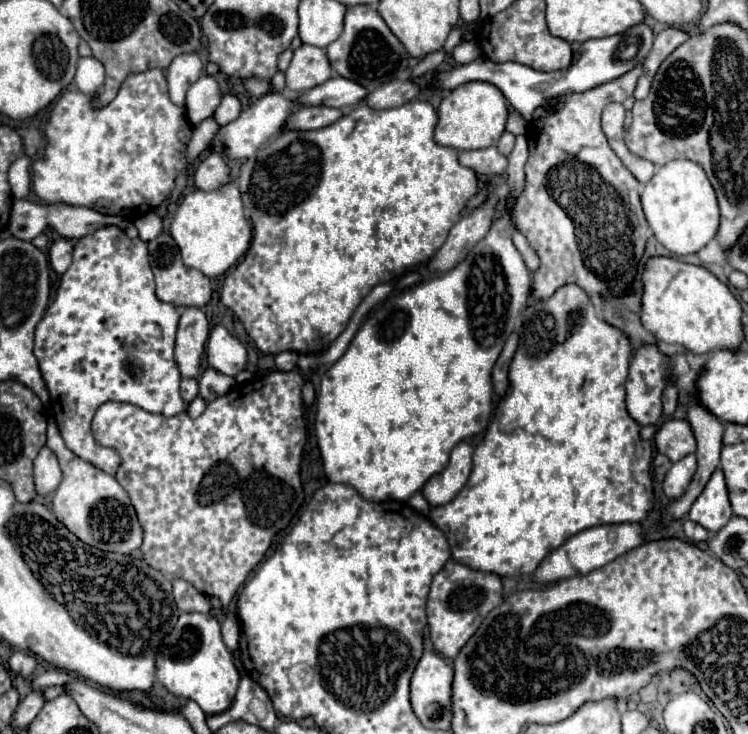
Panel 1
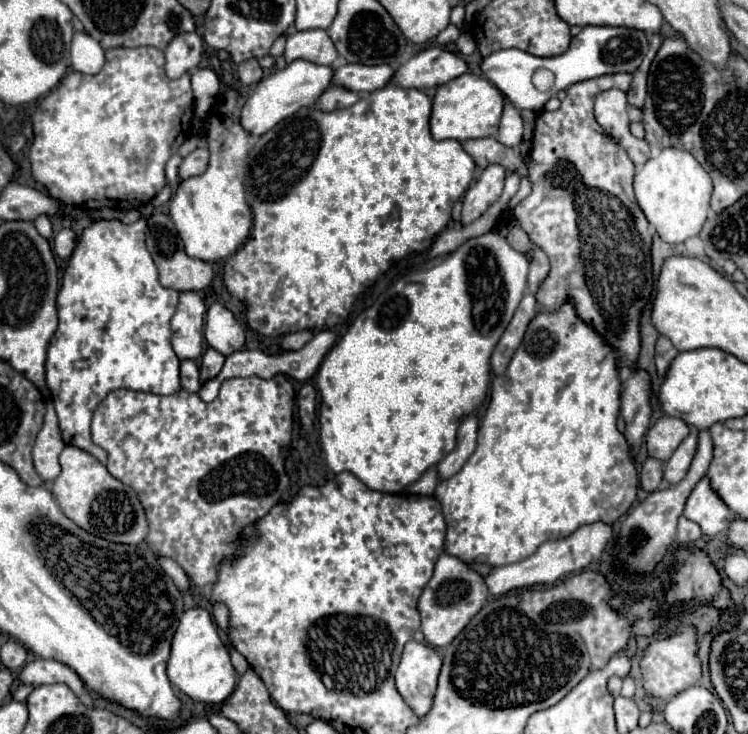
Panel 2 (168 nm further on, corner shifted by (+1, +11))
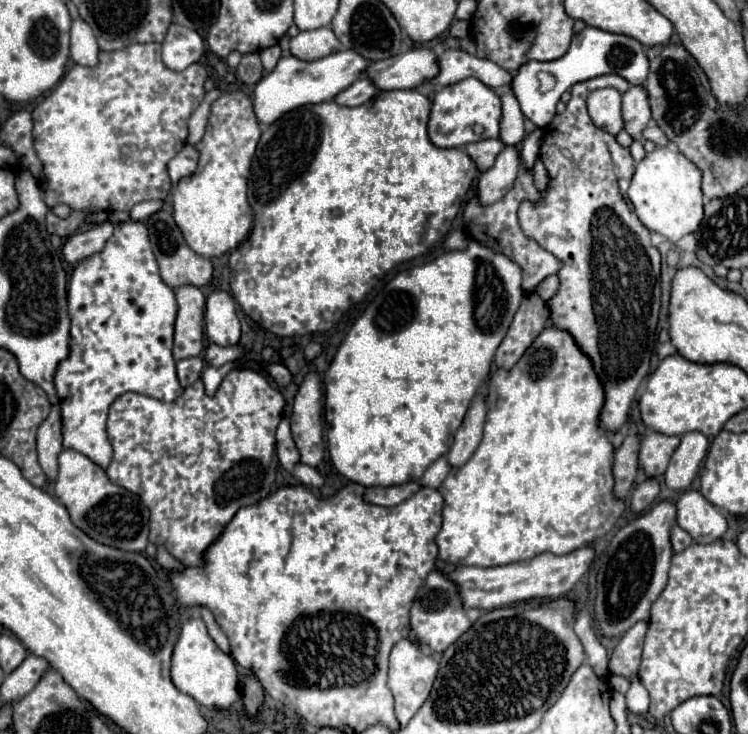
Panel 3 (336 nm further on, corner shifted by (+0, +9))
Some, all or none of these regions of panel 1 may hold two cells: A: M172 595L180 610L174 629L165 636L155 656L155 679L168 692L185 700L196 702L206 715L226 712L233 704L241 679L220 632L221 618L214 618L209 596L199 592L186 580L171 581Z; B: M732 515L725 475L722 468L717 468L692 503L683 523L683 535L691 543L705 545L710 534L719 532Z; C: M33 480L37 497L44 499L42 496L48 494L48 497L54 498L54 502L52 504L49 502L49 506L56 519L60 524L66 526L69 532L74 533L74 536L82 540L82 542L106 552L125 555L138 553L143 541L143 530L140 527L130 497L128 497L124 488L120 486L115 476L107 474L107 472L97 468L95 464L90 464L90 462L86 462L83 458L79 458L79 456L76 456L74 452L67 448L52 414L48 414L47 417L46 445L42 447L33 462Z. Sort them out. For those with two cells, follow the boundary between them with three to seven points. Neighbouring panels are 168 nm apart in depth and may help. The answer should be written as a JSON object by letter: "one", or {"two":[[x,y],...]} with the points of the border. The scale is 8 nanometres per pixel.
{"A":{"two":[[213,612],[186,611],[180,613]]},"B":{"two":[[687,519],[699,523],[710,533]]},"C":{"two":[[45,446],[56,457],[62,473],[60,483],[51,496]]}}

